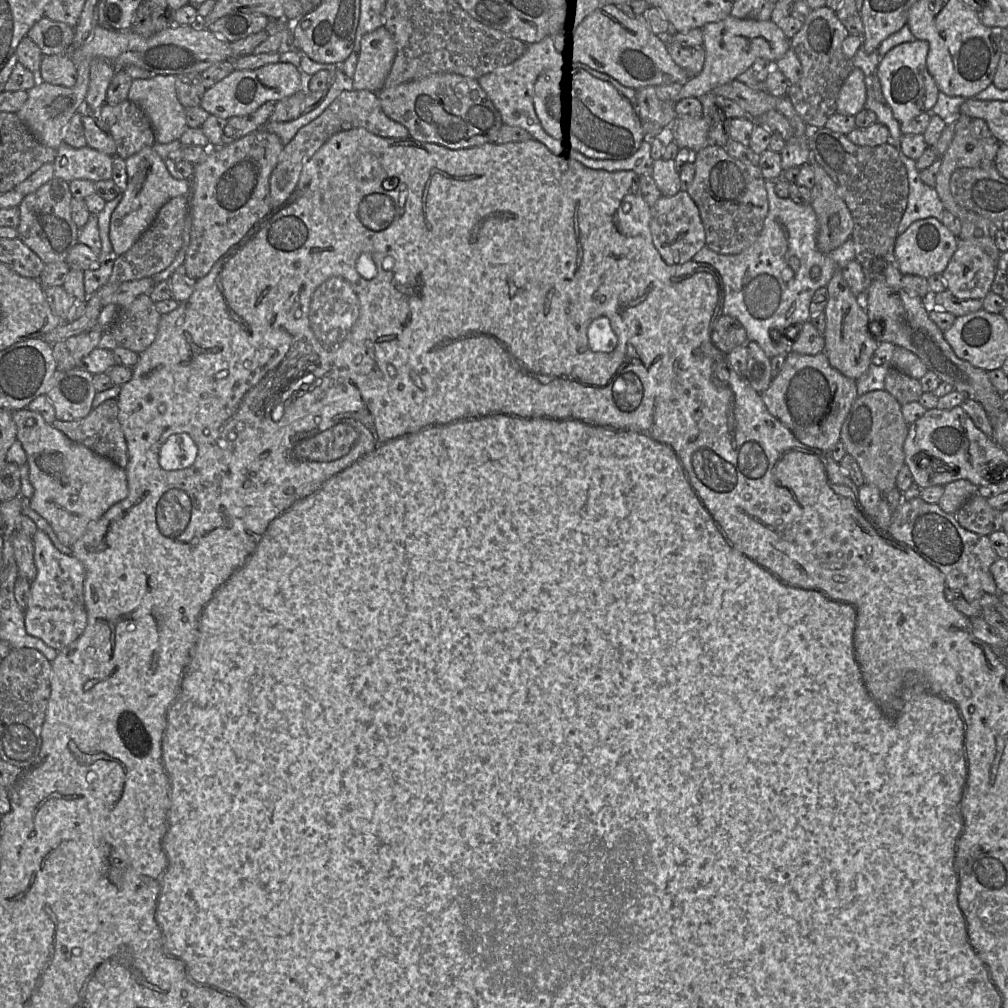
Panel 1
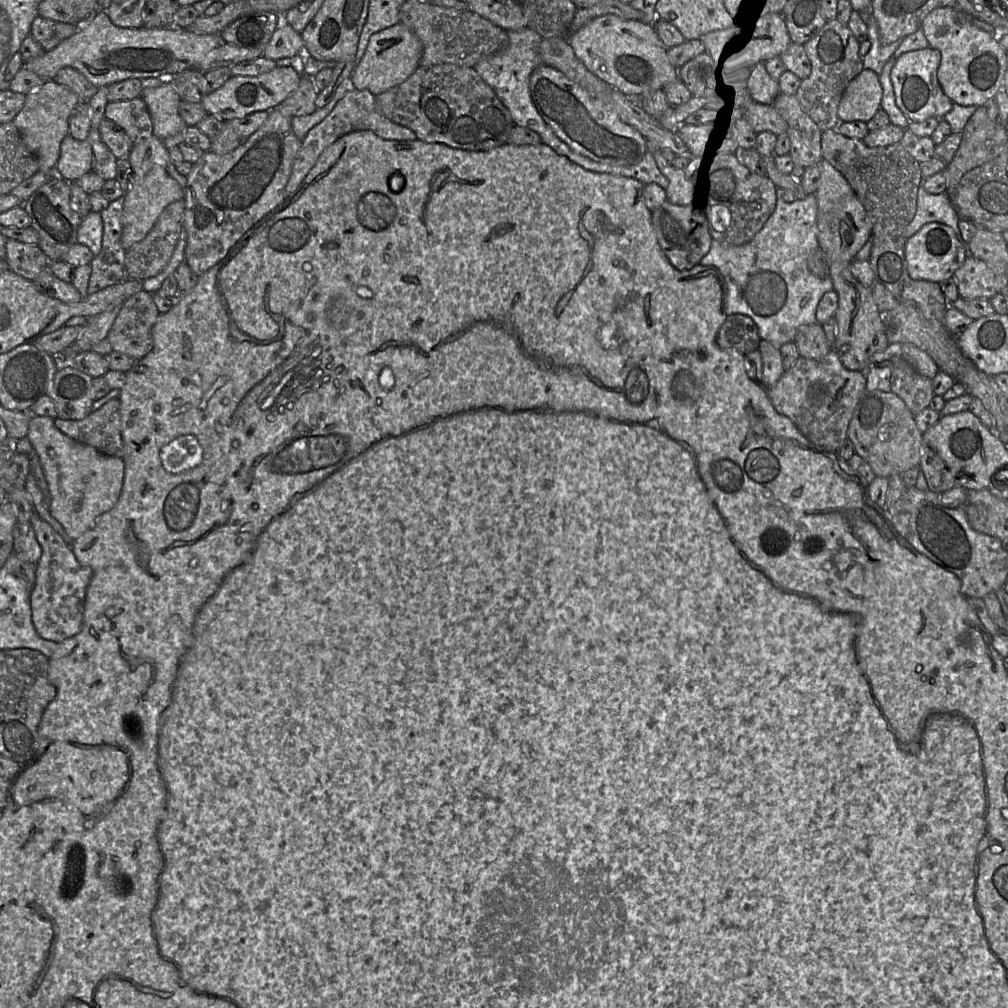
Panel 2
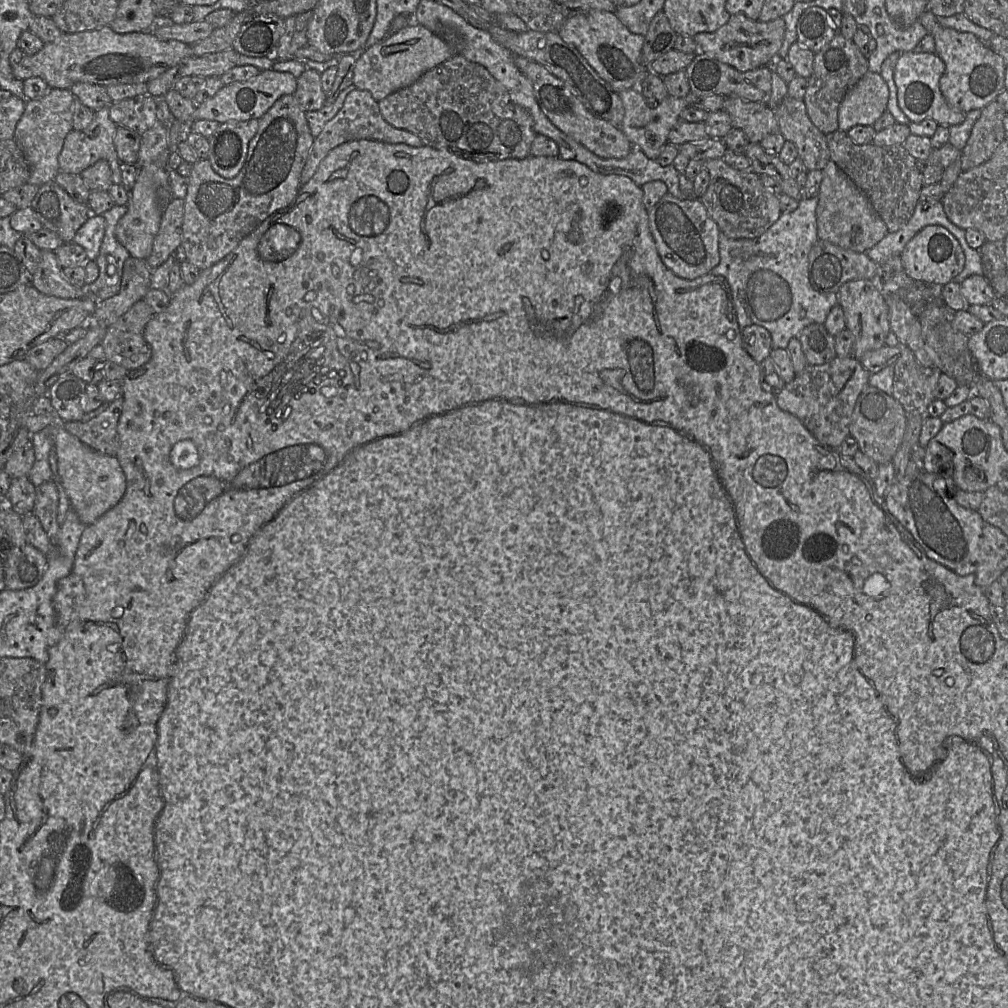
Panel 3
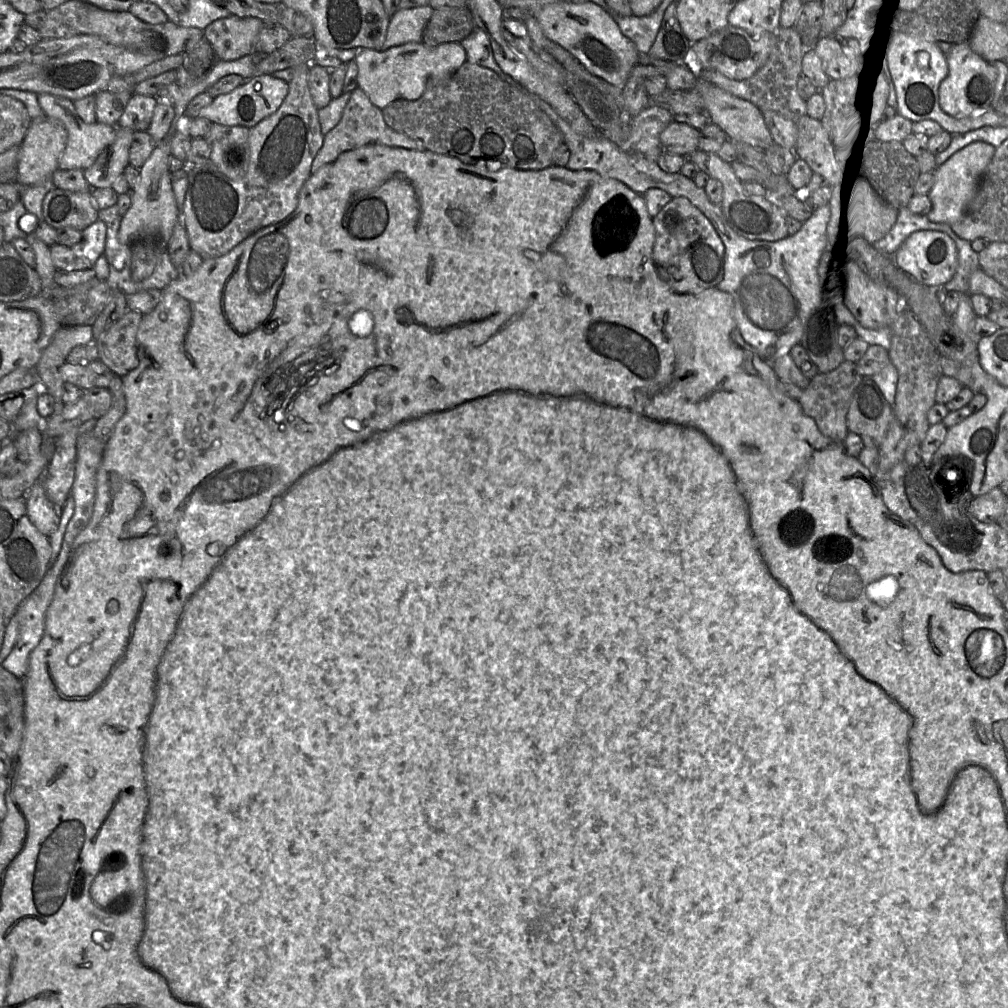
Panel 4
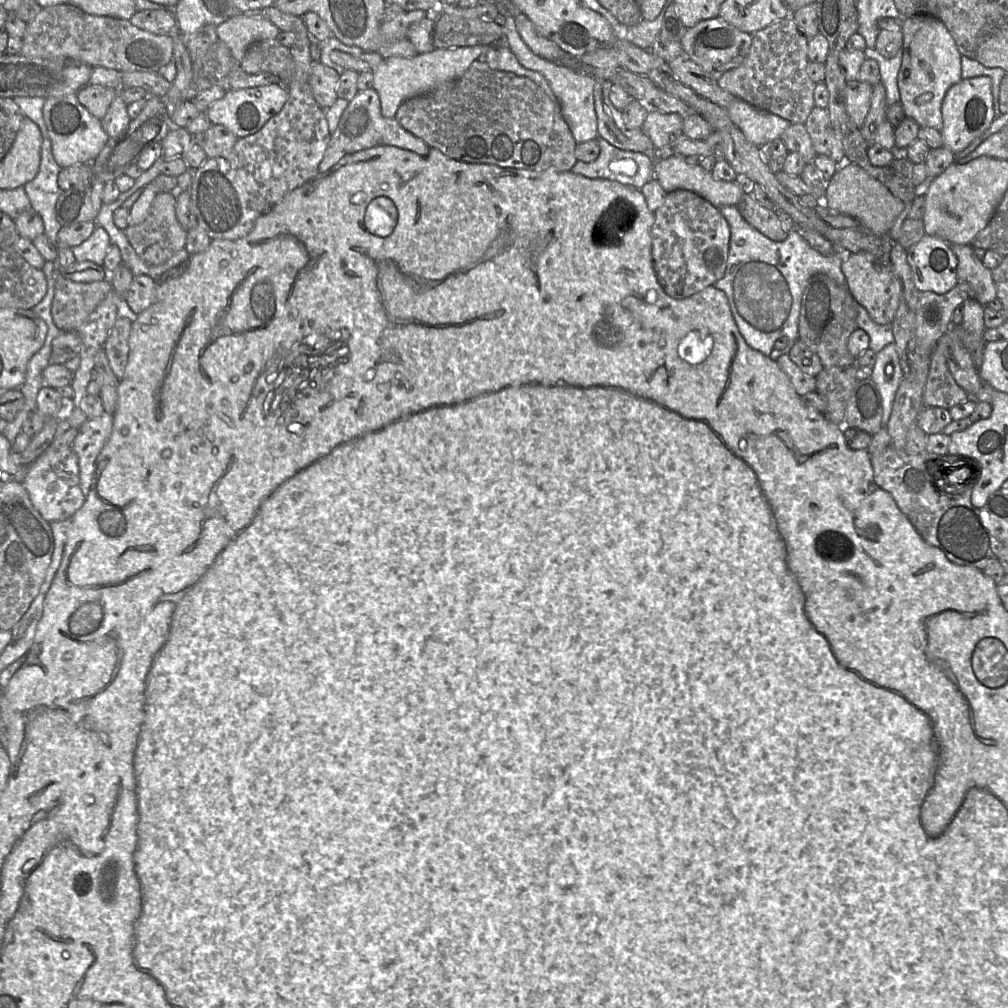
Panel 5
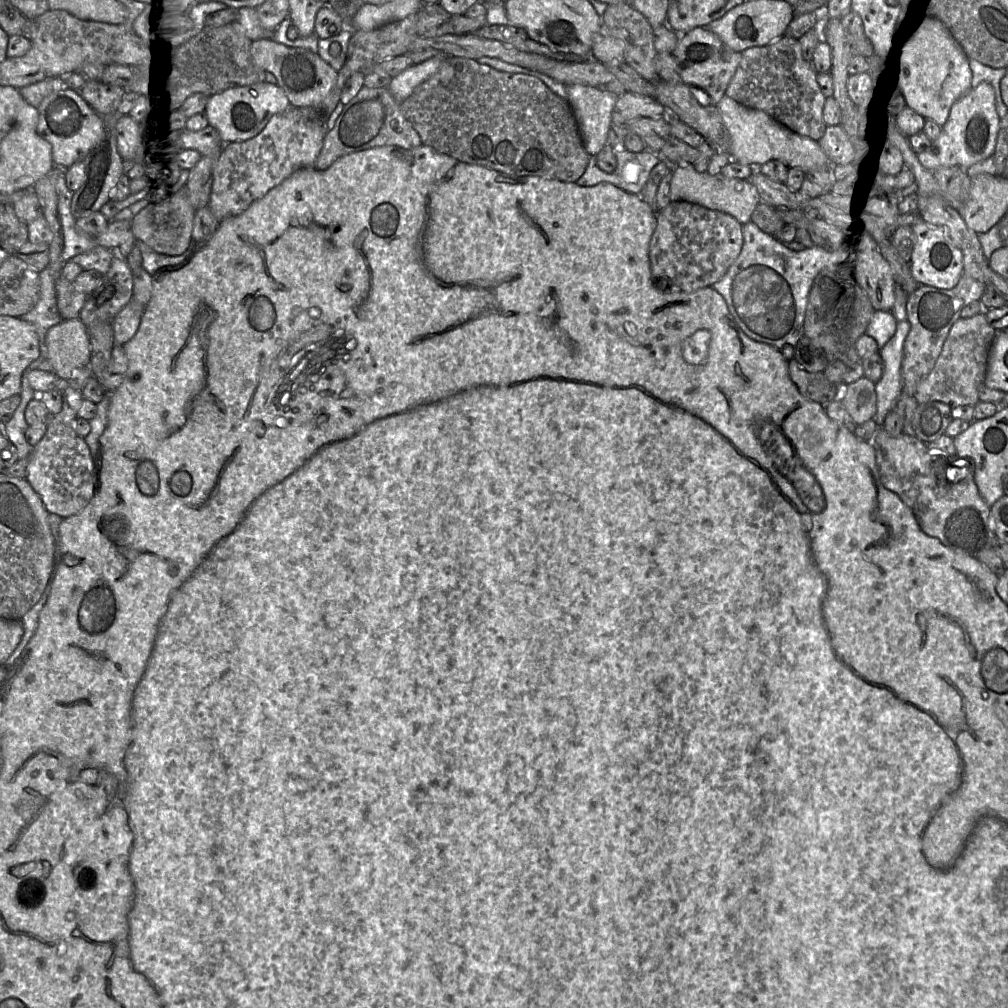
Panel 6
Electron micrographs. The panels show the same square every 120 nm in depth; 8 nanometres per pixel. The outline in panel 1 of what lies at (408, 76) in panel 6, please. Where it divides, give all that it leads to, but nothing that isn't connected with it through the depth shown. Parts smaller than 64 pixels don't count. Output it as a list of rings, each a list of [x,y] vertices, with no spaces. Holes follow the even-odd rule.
[[[384,26],[366,33],[361,40],[359,57],[352,78],[354,89],[376,93],[383,89],[395,55],[394,39]]]

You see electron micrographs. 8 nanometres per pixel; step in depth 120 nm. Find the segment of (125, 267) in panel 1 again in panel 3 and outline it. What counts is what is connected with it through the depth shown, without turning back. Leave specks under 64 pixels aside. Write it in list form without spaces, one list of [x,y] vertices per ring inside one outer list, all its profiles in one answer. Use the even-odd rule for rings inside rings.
[[[172,198],[162,214],[151,254],[146,259],[151,269],[159,267],[176,251],[181,251],[183,215],[184,200]]]

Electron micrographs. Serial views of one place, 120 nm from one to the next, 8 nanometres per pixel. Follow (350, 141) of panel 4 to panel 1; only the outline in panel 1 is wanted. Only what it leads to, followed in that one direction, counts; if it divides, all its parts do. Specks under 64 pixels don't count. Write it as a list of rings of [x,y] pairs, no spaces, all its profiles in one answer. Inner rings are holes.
[[[369,90],[343,91],[317,118],[301,127],[294,138],[284,145],[269,179],[271,209],[281,205],[294,192],[305,163],[334,134],[353,128],[365,128],[371,133],[382,137],[406,138],[407,128],[389,118],[382,110],[378,94]]]

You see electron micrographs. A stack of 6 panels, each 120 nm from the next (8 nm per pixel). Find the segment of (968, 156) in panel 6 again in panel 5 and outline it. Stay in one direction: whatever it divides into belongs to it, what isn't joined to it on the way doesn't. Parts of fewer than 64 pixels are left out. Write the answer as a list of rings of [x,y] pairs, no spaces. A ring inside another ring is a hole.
[[[980,75],[962,79],[947,91],[942,103],[942,127],[939,130],[942,146],[953,153],[964,151],[990,128],[995,118],[991,78]]]

